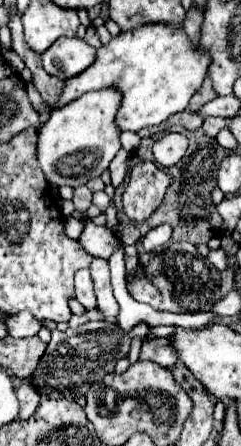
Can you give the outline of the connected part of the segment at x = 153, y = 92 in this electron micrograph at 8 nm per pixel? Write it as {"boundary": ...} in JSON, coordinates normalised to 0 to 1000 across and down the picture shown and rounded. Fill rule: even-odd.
{"boundary":[[[593,56],[593,65],[469,83],[402,114],[402,132],[369,155],[278,177],[245,235],[278,235],[278,226],[303,226],[361,204],[485,195],[510,209],[485,285],[502,294],[577,294],[751,253],[784,235],[784,222],[834,200],[867,146],[867,119],[842,114],[834,96],[801,96],[759,61],[693,65],[685,56]]]}

